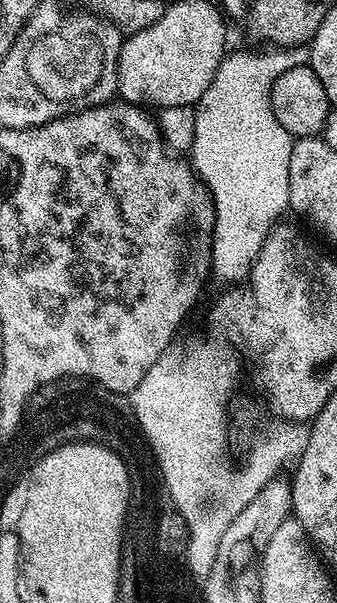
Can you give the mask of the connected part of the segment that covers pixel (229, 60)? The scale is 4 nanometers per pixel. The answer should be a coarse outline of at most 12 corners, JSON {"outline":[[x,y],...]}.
{"outline":[[302,45],[228,53],[189,161],[215,202],[211,269],[250,275],[289,210],[273,114]]}

